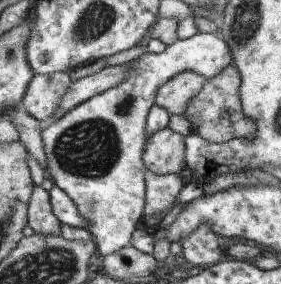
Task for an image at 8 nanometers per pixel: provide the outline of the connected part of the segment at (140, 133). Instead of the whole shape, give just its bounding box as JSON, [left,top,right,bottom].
[40,33,233,258]

